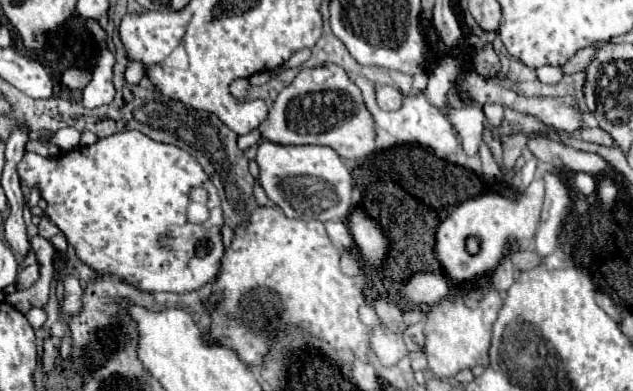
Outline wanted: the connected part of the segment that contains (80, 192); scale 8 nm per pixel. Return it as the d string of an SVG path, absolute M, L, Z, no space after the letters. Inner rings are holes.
M121 131L59 157L47 159L37 153L25 153L17 165L17 173L27 187L37 185L41 189L41 197L47 201L49 219L67 237L67 243L75 247L79 259L91 269L117 275L143 291L189 293L215 279L223 257L221 201L215 185L203 173L197 159L183 149L157 143L141 131ZM191 187L205 187L209 191L207 207L211 215L199 225L187 221Z

